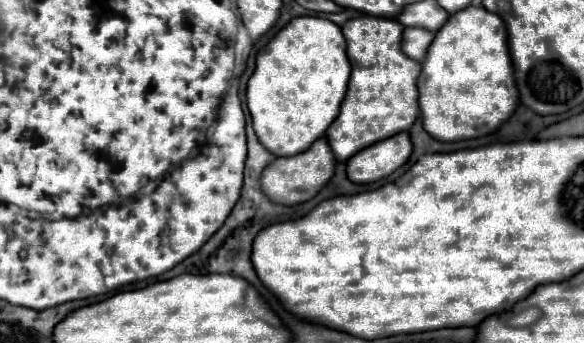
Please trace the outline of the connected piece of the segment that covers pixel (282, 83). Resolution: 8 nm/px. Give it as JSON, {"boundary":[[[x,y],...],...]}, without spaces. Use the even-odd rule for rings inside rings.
{"boundary":[[[323,17],[291,19],[259,49],[255,71],[247,81],[247,109],[261,145],[277,157],[297,155],[307,149],[339,115],[349,73],[345,37],[333,21]]]}

